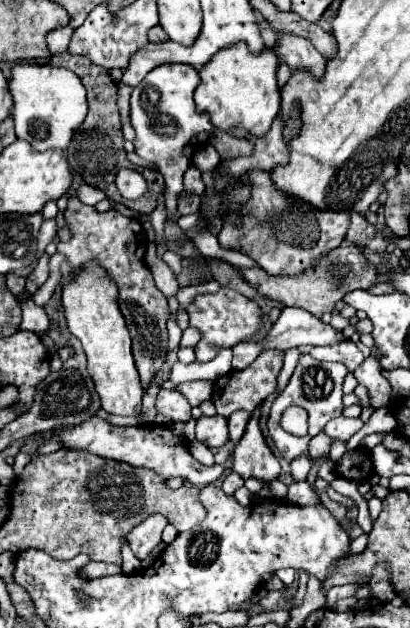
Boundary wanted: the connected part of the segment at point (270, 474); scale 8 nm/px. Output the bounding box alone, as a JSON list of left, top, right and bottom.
[232,409,280,483]

